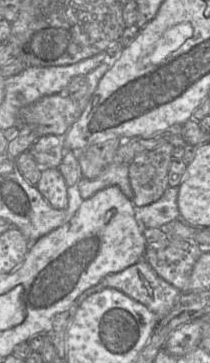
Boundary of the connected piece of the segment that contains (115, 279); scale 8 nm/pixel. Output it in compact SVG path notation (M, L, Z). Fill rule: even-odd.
M142 258L120 272L106 275L99 283L82 292L74 305L78 308L88 296L105 288L120 290L154 312L158 319L170 313L181 294Z

